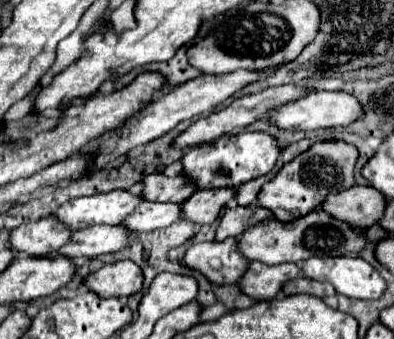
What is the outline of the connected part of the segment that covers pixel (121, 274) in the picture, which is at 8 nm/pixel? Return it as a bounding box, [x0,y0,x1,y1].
[85,260,143,298]

